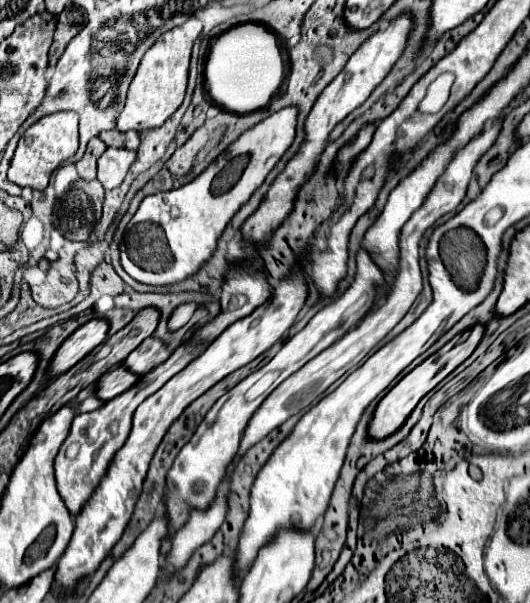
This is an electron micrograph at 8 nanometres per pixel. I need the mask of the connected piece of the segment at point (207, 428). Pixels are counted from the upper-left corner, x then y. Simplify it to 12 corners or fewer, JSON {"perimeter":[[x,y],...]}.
{"perimeter":[[360,246],[356,276],[266,366],[208,410],[166,476],[170,534],[206,510],[248,418],[284,378],[352,330],[384,272]]}

